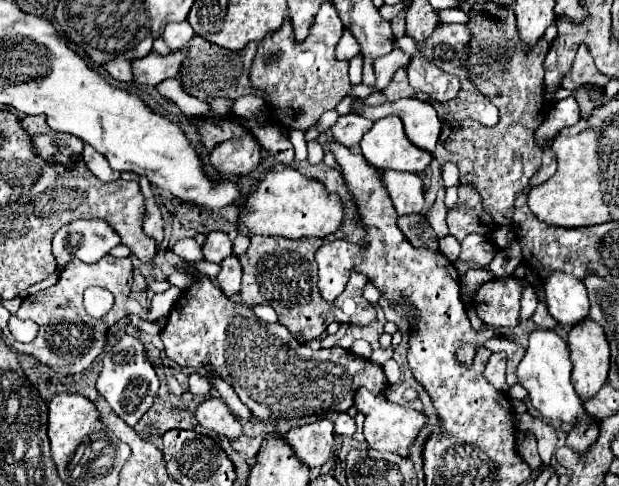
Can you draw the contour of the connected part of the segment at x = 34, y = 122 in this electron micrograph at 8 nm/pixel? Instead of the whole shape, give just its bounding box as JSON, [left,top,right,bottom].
[21,116,83,168]

